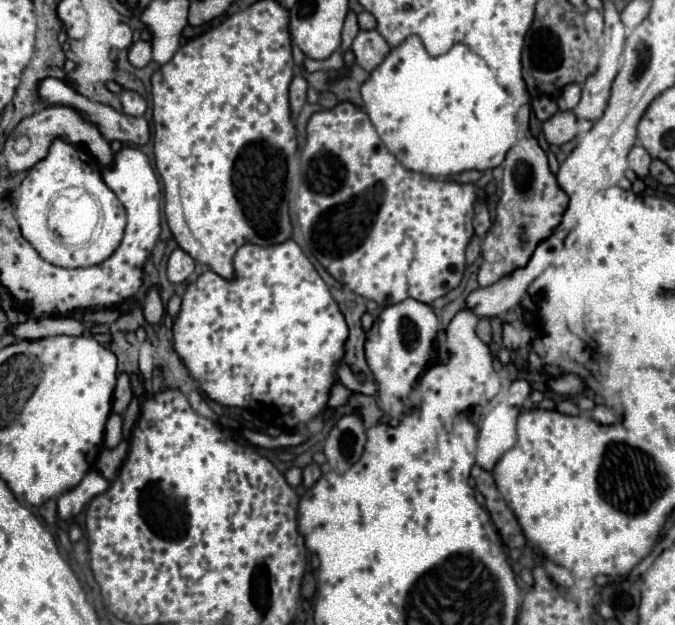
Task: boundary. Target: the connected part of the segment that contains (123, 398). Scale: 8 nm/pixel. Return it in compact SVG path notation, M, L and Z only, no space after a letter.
M120 374L118 382L116 382L116 390L114 390L114 400L112 400L112 410L116 414L122 414L126 410L126 406L130 404L132 398L132 390L130 390L130 380L128 374Z

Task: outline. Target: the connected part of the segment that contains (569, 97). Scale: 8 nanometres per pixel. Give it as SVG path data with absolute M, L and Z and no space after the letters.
M568 84L562 92L562 96L558 98L560 110L574 110L576 104L580 102L580 94L582 94L582 88L578 84Z

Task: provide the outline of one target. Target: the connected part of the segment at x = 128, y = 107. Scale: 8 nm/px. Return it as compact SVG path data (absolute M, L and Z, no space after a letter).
M124 90L122 92L122 110L128 116L144 116L144 112L146 112L146 100L138 92Z

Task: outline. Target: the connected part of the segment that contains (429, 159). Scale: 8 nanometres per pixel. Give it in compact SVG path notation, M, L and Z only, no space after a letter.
M408 36L400 46L392 48L384 62L376 66L368 80L360 88L366 114L370 116L372 126L376 128L380 140L392 152L398 162L412 170L424 172L426 176L450 176L464 170L492 170L504 162L506 152L518 140L518 120L528 128L531 113L531 100L528 95L528 120L524 118L508 90L500 86L488 68L488 64L476 56L466 44L452 46L446 54L432 58L418 36Z

